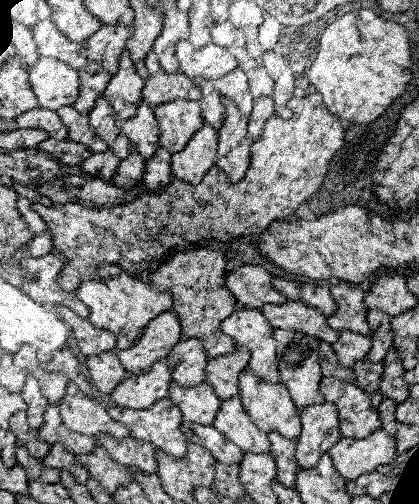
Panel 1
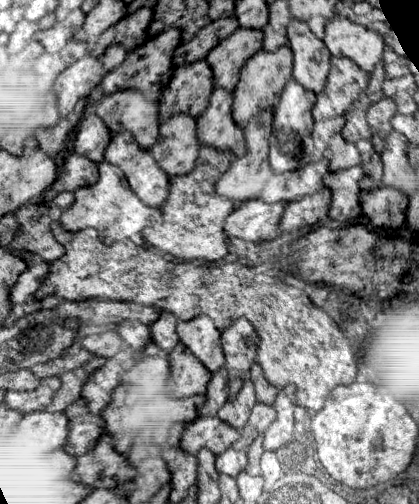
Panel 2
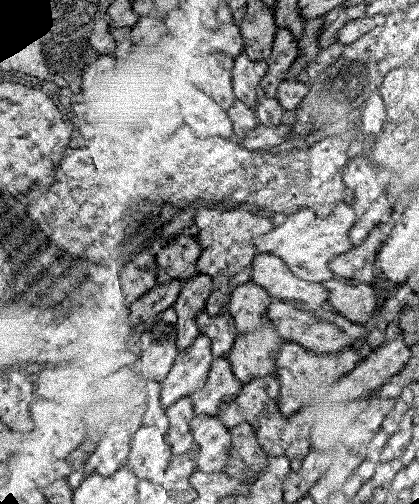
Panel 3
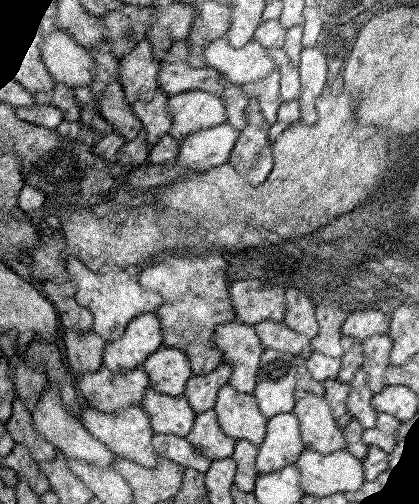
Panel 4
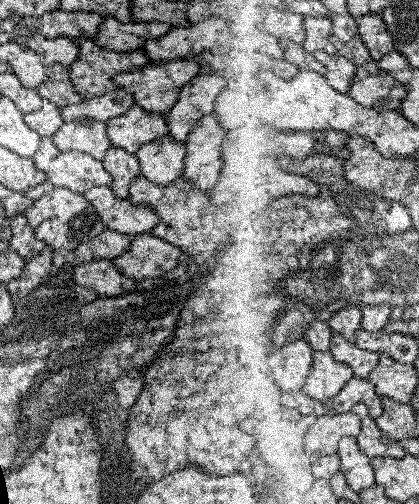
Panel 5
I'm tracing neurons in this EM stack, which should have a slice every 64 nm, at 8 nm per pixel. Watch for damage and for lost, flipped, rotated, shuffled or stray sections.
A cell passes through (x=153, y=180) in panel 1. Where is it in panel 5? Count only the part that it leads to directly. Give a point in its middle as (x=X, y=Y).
(x=318, y=334)

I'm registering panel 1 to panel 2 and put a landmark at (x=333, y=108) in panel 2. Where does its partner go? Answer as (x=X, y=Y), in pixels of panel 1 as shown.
(x=344, y=388)

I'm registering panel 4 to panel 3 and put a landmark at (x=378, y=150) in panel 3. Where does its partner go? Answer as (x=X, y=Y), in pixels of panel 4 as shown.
(x=28, y=227)

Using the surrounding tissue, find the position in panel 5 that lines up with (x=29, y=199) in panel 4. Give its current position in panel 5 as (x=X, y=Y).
(x=399, y=218)

